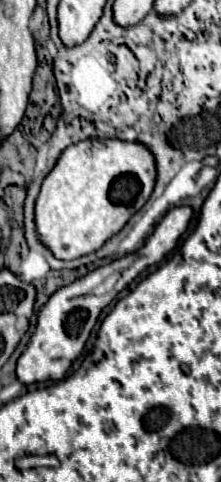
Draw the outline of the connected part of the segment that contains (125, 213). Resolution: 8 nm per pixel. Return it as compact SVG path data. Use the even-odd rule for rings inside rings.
M88 138L72 144L46 176L36 200L36 230L40 240L60 260L74 260L96 252L146 204L154 184L156 160L142 142Z

